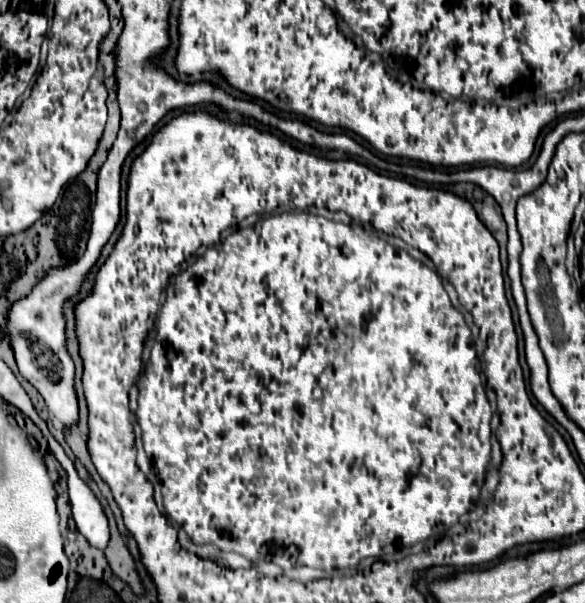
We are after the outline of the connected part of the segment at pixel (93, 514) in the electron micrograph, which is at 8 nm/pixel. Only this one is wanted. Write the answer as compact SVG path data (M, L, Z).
M68 460L68 464L62 464L62 468L68 474L68 492L70 492L70 504L72 504L72 518L80 530L80 534L94 546L104 550L110 540L108 520L102 510L102 504L94 496L94 492L88 488L84 480L80 480L74 464Z

